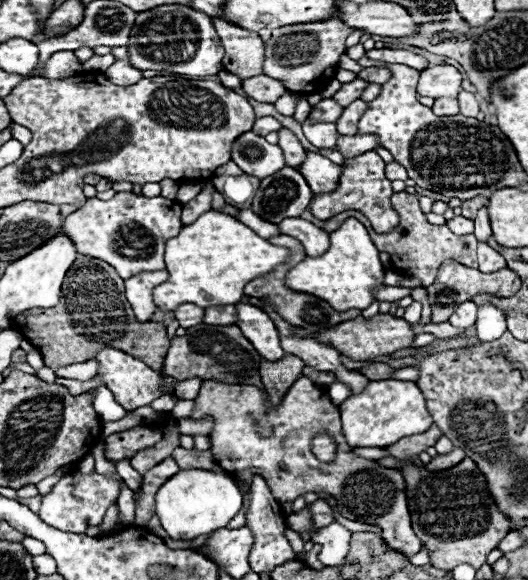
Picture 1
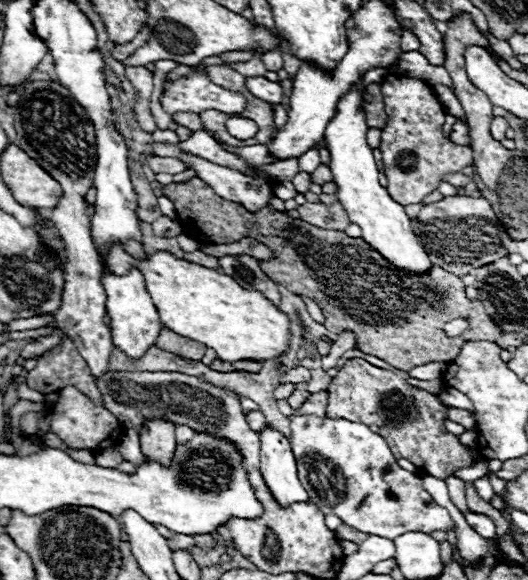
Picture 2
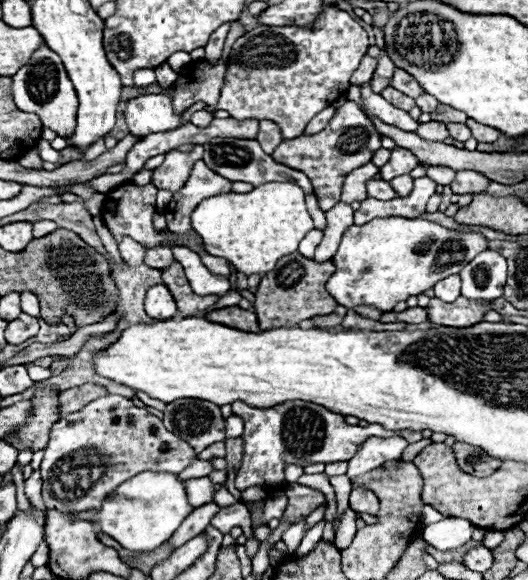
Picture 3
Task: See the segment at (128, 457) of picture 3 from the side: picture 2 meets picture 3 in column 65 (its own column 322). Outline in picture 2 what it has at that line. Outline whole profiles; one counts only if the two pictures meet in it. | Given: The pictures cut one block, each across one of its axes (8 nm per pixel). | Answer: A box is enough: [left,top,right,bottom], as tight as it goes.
[290,416,456,540]

